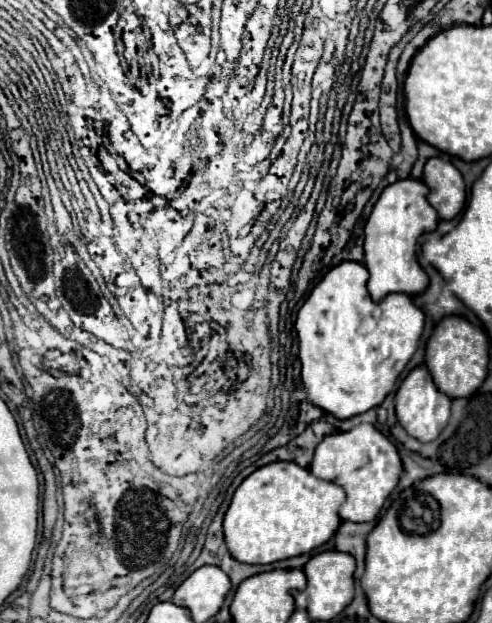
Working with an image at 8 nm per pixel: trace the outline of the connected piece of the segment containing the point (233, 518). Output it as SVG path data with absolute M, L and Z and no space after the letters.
M273 462L269 466L255 470L235 490L223 520L227 548L233 554L233 558L245 564L271 564L277 560L309 554L311 550L329 542L337 532L337 526L341 524L339 506L343 502L345 502L345 490L341 486L315 478L309 470L297 466L295 462Z

